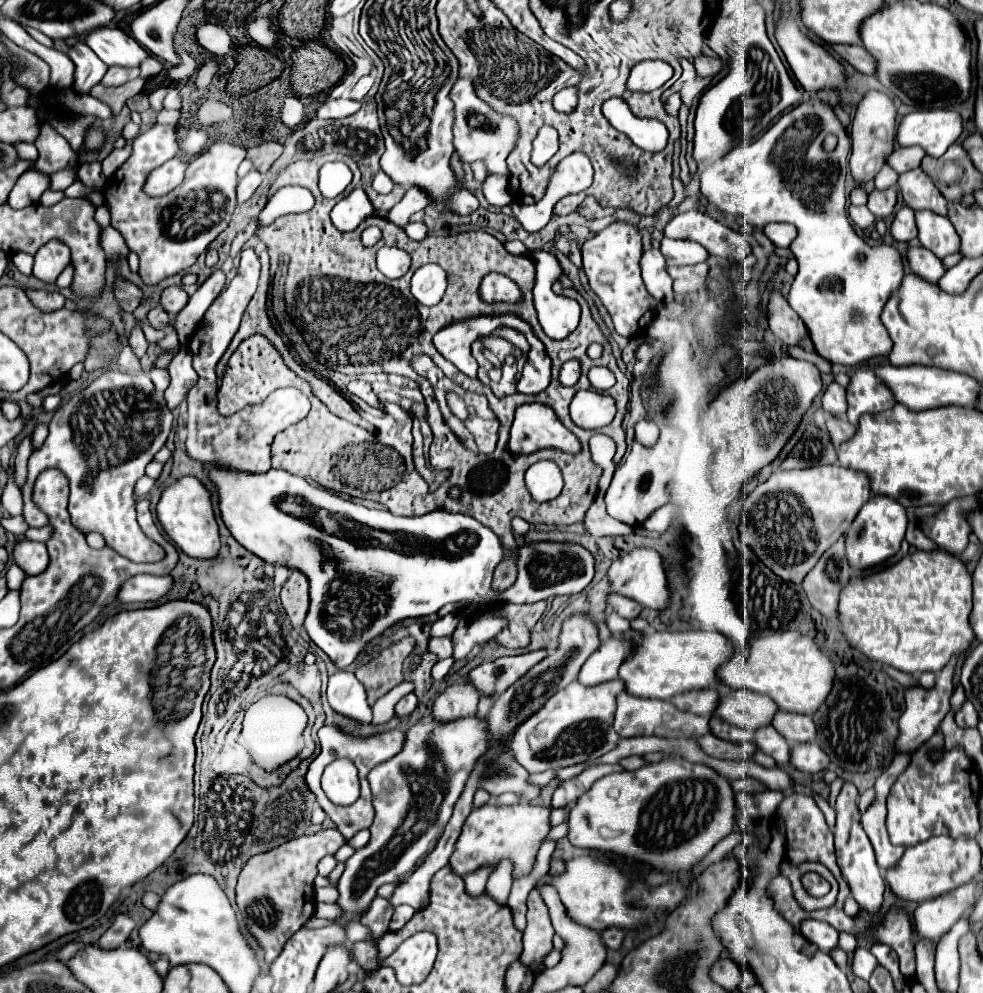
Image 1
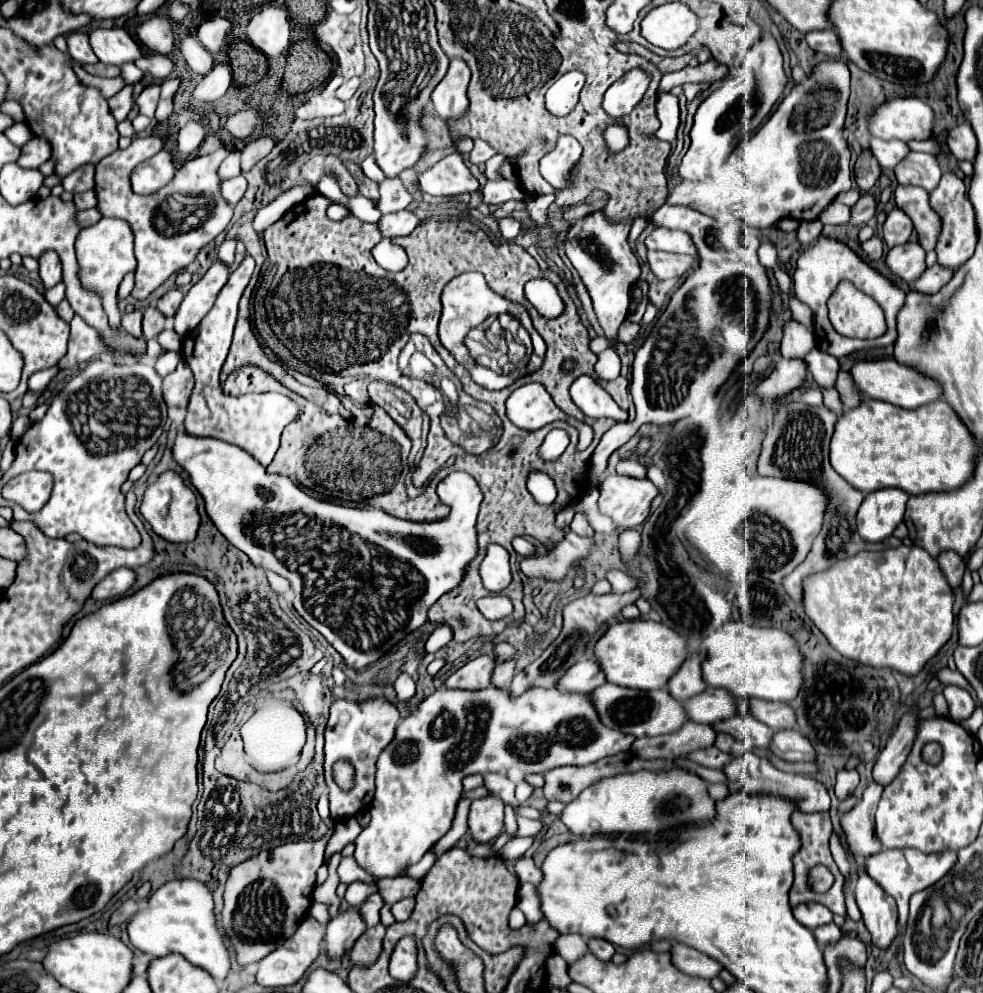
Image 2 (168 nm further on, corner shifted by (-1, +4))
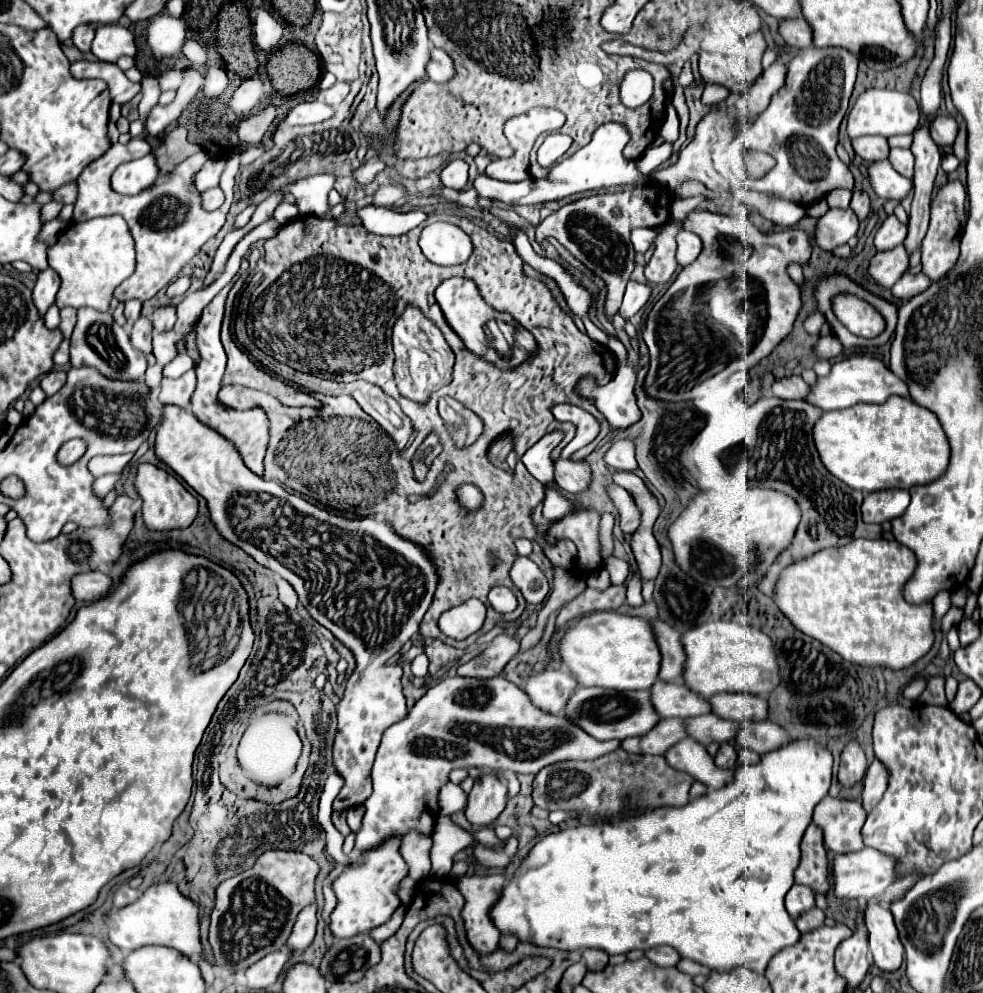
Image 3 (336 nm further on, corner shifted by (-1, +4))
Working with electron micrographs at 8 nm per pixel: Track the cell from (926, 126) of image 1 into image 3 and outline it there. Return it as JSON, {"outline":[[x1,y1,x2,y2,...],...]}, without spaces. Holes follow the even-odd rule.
{"outline":[[865,90,853,110,847,116,847,132,851,138,865,136,865,134,879,134,879,136,897,136,897,134,913,134,919,124,919,104,911,94,895,92,895,90]]}

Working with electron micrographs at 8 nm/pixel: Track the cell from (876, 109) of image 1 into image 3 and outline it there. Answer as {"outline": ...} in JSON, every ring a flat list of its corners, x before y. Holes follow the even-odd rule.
{"outline":[[855,190,853,192,853,200,851,200,851,208,859,216,859,220,867,218,867,214,869,214,869,196,867,196,867,192]]}

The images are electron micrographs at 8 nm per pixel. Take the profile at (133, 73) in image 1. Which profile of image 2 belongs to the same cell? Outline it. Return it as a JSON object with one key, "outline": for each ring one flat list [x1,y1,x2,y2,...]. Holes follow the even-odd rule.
{"outline":[[125,63,121,66,121,78,127,84,135,84,137,80,141,80,141,76,143,76,143,72,134,63]]}

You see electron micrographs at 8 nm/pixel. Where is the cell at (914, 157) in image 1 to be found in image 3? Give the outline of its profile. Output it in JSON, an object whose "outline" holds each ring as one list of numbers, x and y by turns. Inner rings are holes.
{"outline":[[861,136,853,140,853,148,857,156,861,156,867,162,873,160,885,160,889,158,889,142,883,136]]}

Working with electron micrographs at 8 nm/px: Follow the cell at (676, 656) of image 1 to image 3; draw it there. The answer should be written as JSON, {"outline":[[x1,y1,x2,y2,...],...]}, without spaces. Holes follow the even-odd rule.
{"outline":[[593,612,593,614,589,614,589,616,583,616,575,626,569,626,569,630,565,632,565,636,563,636,563,640,559,642,559,654,561,654,561,658,563,658,563,664,571,670,571,674,579,680,579,684,581,686,601,686,601,688,607,688,607,690,618,690,618,692,625,692,625,690,649,690,649,704,650,701,650,690,651,686,657,682,657,674,659,674,659,664,661,664,661,650,659,650,659,644,657,644,657,640,655,640,655,632,653,632,653,626,649,624,649,620,643,620,643,618,635,618,635,616,625,616,625,614,619,614,619,612]]}

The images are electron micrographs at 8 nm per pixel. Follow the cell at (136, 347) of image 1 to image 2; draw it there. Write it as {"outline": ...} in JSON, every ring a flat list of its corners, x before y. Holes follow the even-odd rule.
{"outline":[[133,310,131,314,125,314,121,320,121,326,131,334,141,338,141,320,143,320,143,312,141,310]]}

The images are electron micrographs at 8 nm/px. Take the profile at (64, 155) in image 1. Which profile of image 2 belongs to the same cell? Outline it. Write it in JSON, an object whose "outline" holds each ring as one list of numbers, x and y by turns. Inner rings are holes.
{"outline":[[31,138,27,144,21,146,21,156,17,164,21,168,39,168,43,162,47,162,51,156,49,142,43,138]]}

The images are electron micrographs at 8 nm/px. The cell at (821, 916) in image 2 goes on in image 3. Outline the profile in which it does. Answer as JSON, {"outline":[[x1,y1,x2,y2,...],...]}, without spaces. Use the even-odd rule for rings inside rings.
{"outline":[[795,884,787,892,787,896,785,896,785,908,787,908,787,912,789,912,789,916,793,920,797,920,801,914,813,910,815,908,815,894,813,894,813,890,807,888,807,886]]}

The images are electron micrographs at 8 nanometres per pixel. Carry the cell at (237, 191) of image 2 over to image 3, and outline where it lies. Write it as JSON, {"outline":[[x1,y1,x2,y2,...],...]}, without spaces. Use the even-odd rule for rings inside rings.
{"outline":[[219,186,203,192,201,196,203,196,203,208,205,210,215,210,217,206,221,206,225,202,225,194,223,194,223,190]]}

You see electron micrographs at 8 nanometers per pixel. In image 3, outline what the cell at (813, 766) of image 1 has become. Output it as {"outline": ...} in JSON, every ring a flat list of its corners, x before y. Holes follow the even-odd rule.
{"outline":[[771,720,765,722,745,722,737,734,737,740,743,748,755,750,757,754,765,754,765,752,773,752,775,748,783,748,785,744,789,744,789,738,785,728,781,728,779,724,773,724]]}

